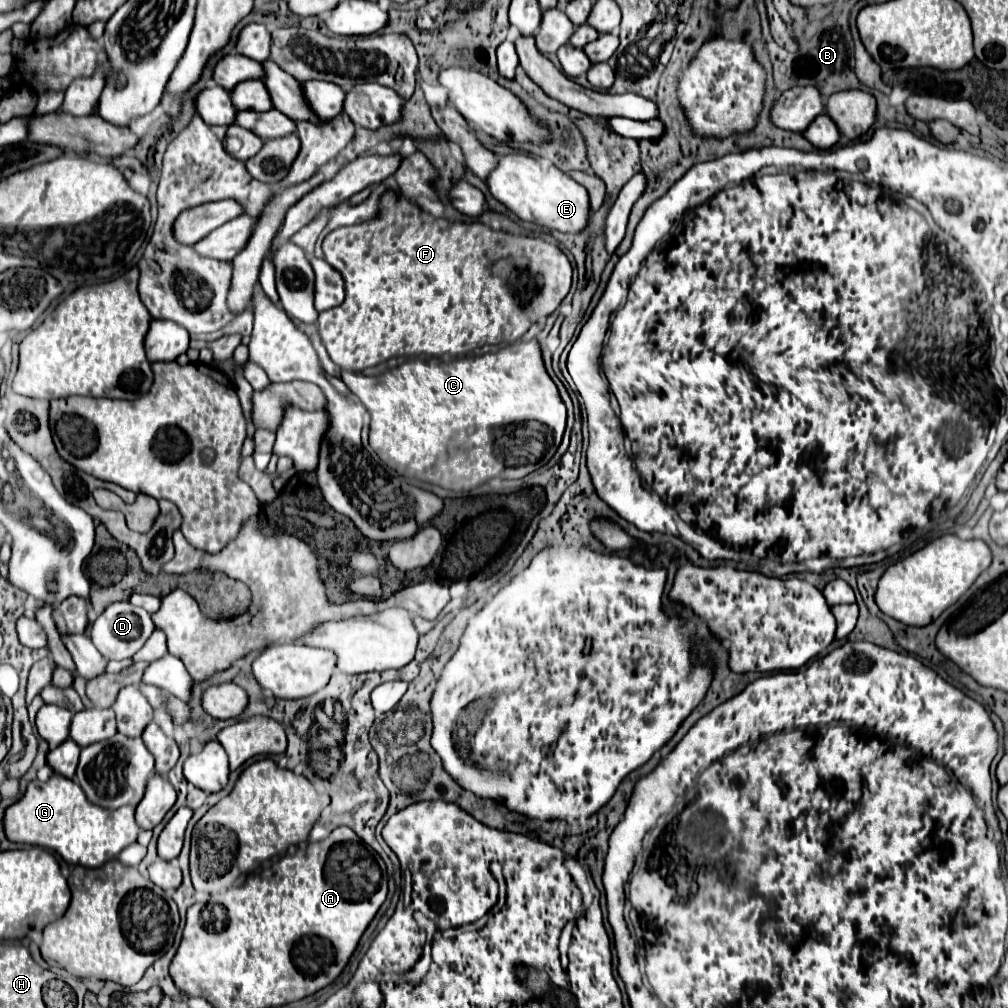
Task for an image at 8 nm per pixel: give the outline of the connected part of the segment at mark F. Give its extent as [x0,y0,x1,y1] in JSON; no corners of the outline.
[318,194,572,372]

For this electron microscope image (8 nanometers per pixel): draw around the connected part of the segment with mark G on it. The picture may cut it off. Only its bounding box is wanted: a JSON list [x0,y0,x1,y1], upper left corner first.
[4,774,140,868]

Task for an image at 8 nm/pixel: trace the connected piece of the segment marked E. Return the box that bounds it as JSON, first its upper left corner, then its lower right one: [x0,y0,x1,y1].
[488,152,588,232]

